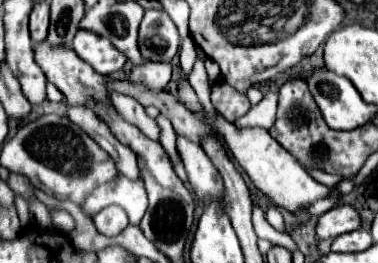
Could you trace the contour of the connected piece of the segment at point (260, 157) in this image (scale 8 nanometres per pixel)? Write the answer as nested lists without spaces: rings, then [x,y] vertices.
[[[182,81],[180,85],[180,99],[184,101],[184,105],[198,113],[198,115],[204,115],[206,121],[226,139],[226,145],[230,147],[230,153],[232,157],[238,161],[238,165],[246,171],[246,175],[250,177],[250,181],[254,183],[254,187],[258,191],[264,193],[264,197],[268,197],[276,207],[280,209],[286,209],[288,213],[292,215],[306,215],[306,209],[316,203],[318,199],[322,197],[328,197],[330,195],[330,187],[318,183],[276,139],[270,137],[270,133],[266,129],[260,129],[260,127],[252,127],[252,129],[236,129],[232,123],[228,123],[224,117],[218,117],[216,121],[212,121],[200,107],[198,103],[198,97],[196,93],[192,91],[192,87],[188,85],[188,81]]]

